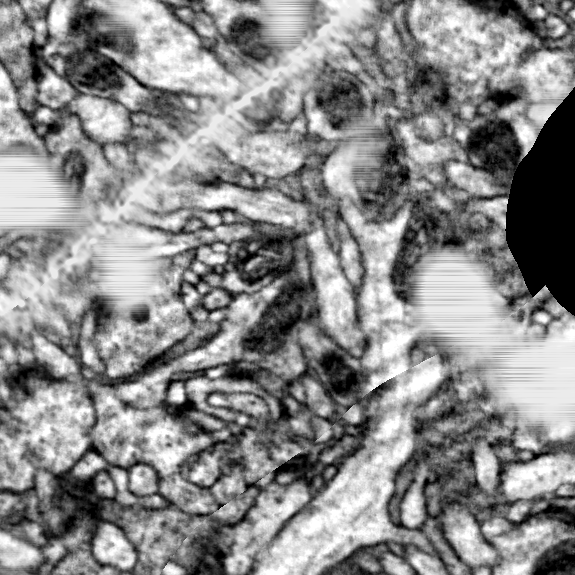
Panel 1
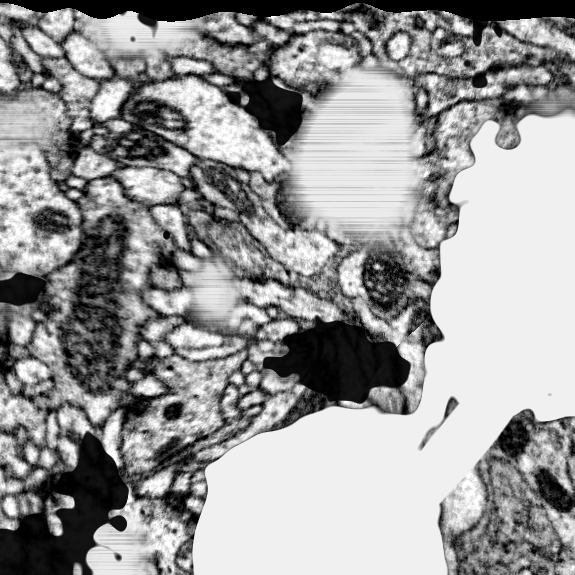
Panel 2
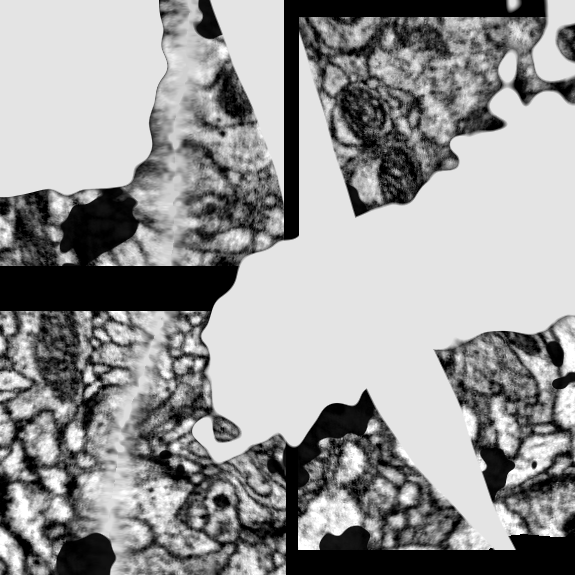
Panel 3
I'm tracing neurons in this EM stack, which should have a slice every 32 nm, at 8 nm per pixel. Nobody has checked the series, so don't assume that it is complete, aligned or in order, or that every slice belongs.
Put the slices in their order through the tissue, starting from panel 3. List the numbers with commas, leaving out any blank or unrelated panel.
3, 2, 1

